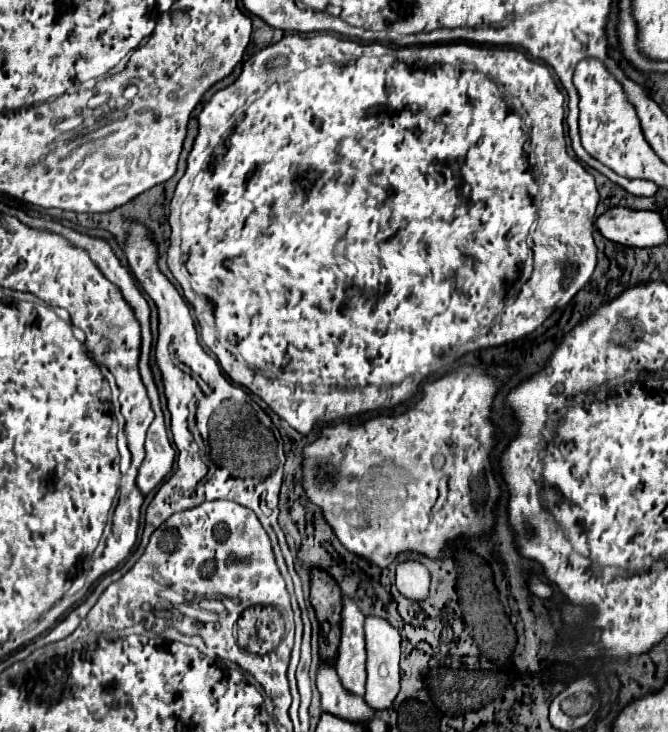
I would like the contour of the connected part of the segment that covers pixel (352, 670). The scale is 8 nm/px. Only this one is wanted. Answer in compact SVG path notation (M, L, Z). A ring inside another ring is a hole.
M344 598L342 640L338 648L336 672L342 686L356 696L364 696L364 684L366 684L364 662L366 662L364 614L350 598Z

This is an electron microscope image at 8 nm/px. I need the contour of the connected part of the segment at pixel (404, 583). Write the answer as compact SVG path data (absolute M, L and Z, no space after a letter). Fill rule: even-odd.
M404 562L396 566L396 588L414 602L424 602L430 592L430 574L420 562Z

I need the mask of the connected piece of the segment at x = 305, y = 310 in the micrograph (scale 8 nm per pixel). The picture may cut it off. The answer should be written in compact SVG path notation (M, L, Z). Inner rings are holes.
M294 34L294 36L286 36L286 38L282 38L282 40L280 40L280 42L276 42L276 44L272 44L272 46L268 46L268 48L264 48L264 50L260 50L260 52L258 52L258 54L254 54L254 56L252 56L252 58L250 58L250 60L248 60L248 62L246 62L246 64L244 64L244 66L242 66L242 72L240 72L240 76L238 76L238 78L236 78L236 80L234 80L234 82L232 82L232 84L230 84L230 86L226 86L226 88L222 88L222 90L218 90L218 92L224 92L224 94L222 94L222 98L218 98L218 100L214 100L214 96L212 96L212 98L210 98L210 100L208 100L208 102L206 102L206 104L204 104L204 108L202 108L202 112L200 112L200 114L198 114L198 122L200 122L200 128L198 128L198 136L196 136L196 140L194 140L194 148L192 148L192 152L190 152L190 156L188 156L188 168L186 168L186 174L184 174L184 176L182 176L182 178L180 178L180 182L178 182L178 186L176 186L176 190L174 190L174 196L172 196L172 202L170 202L170 203L169 203L169 207L170 207L170 214L169 214L169 216L168 216L168 219L167 219L167 221L168 221L168 223L169 223L169 226L170 226L170 229L171 229L171 234L170 234L170 248L168 248L168 268L170 268L170 272L172 272L172 276L174 276L174 278L176 278L176 282L178 282L178 284L180 284L180 288L182 288L182 294L184 294L184 298L186 298L186 300L188 300L188 302L190 302L190 304L192 304L192 308L194 308L194 314L196 314L196 320L198 320L198 324L200 324L200 334L202 334L202 342L204 342L204 344L206 344L206 346L208 346L208 348L210 348L210 350L212 350L212 354L214 354L214 356L216 356L216 358L218 358L218 362L220 362L220 366L222 366L222 368L224 368L224 372L226 372L226 374L228 374L228 376L230 376L230 378L232 378L232 380L234 380L234 382L236 382L236 384L242 384L242 386L246 386L246 388L248 388L248 390L250 390L250 392L254 392L254 394L256 394L256 396L258 396L258 398L262 398L262 400L264 400L264 402L266 402L266 404L268 404L268 408L270 408L270 410L272 410L272 412L276 412L276 414L278 414L278 416L280 416L280 418L282 418L282 420L286 420L286 422L288 422L288 424L290 424L290 426L292 426L292 428L294 428L294 430L298 430L298 432L300 432L300 434L308 434L308 432L312 432L312 426L318 426L318 424L326 424L326 422L332 422L332 420L344 420L344 418L352 418L352 416L358 416L358 414L364 414L364 412L376 412L376 410L390 410L390 408L396 408L396 406L400 406L400 404L404 404L404 402L406 402L406 400L408 400L408 398L410 398L410 396L412 396L412 394L414 394L414 392L416 392L416 390L418 390L418 386L420 386L420 382L422 382L422 380L424 380L424 378L426 378L426 376L428 376L428 374L432 374L432 372L438 372L438 370L440 370L440 368L444 368L444 366L448 366L448 364L452 364L452 362L454 362L454 360L456 360L456 358L460 358L460 356L462 356L462 354L464 354L464 352L472 352L472 350L478 350L478 348L486 348L486 346L500 346L500 344L506 344L506 342L512 342L512 340L518 340L518 338L522 338L522 336L526 336L526 334L530 334L530 332L534 332L534 330L536 330L536 328L538 328L538 326L540 326L540 324L542 324L542 322L544 322L544 320L546 320L546 318L548 318L548 316L550 316L550 314L552 314L552 312L554 312L554 310L556 310L556 308L562 308L562 306L566 306L566 304L568 304L568 302L570 302L570 300L572 300L572 298L574 298L574 296L576 296L576 292L578 292L578 290L580 290L580 288L582 288L582 286L584 286L584 284L586 284L586 282L588 282L588 280L590 280L590 276L592 276L592 272L594 272L594 266L596 266L596 246L594 246L594 240L592 240L592 232L594 232L594 218L596 218L596 206L598 206L598 190L596 190L596 184L594 184L594 178L592 178L592 176L590 176L590 174L588 174L588 172L586 172L586 170L584 170L584 166L582 166L582 164L580 164L580 162L578 162L578 160L574 160L574 158L570 158L570 156L568 156L568 152L566 152L566 140L565 140L565 129L564 129L564 120L565 120L565 114L566 114L566 110L565 110L565 106L564 106L564 102L565 102L565 96L564 96L564 95L563 95L563 93L562 93L562 91L560 91L560 90L559 90L559 88L558 88L558 86L557 86L557 83L556 83L556 82L555 82L555 78L554 78L554 76L553 76L553 75L552 75L552 73L551 73L551 70L550 70L550 68L549 68L549 67L548 67L548 66L546 66L546 64L544 64L544 63L543 63L543 62L541 62L541 61L539 61L539 60L532 60L532 58L530 58L530 56L526 56L526 53L525 53L525 52L524 52L524 51L522 51L522 50L521 50L521 49L520 49L520 51L519 51L519 50L518 50L518 49L517 49L517 48L515 48L515 47L513 47L513 46L512 46L512 47L511 47L511 46L488 46L488 47L487 47L487 46L484 46L484 45L481 45L481 46L476 46L476 45L474 45L474 44L468 44L468 42L458 42L458 43L456 43L456 42L450 42L450 43L449 43L449 44L448 44L448 43L438 43L438 44L430 44L430 45L422 45L422 44L421 44L421 45L413 45L413 46L404 46L404 48L388 48L388 46L384 46L384 44L381 44L381 43L379 43L379 42L372 42L372 43L369 43L369 44L358 44L358 41L357 41L357 40L353 40L353 39L350 39L350 38L341 38L341 37L339 37L339 36L337 36L337 35L335 35L335 34L316 34L316 36L298 36L298 34ZM536 172L537 172L537 173L538 173L538 174L540 174L540 182L538 182L538 188L536 188L536 197L535 197L535 198L534 198L534 202L532 202L532 194L530 194L530 192L532 192L532 190L534 190L534 186L536 186ZM534 220L536 220L536 222L535 222L535 226L534 226L534 230L533 230L533 232L532 232L532 234L531 234L531 240L532 240L532 245L531 245L531 253L530 253L530 255L529 255L529 256L528 256L528 258L527 258L527 259L526 259L526 250L528 250L528 244L526 244L526 238L528 238L528 230L530 230L530 226L532 226L532 224L534 224Z

